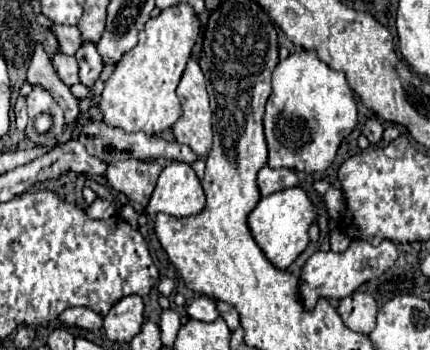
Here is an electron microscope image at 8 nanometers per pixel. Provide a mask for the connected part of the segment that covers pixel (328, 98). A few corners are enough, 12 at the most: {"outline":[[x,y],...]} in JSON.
{"outline":[[313,50],[273,70],[271,168],[323,172],[357,126],[343,72]]}

